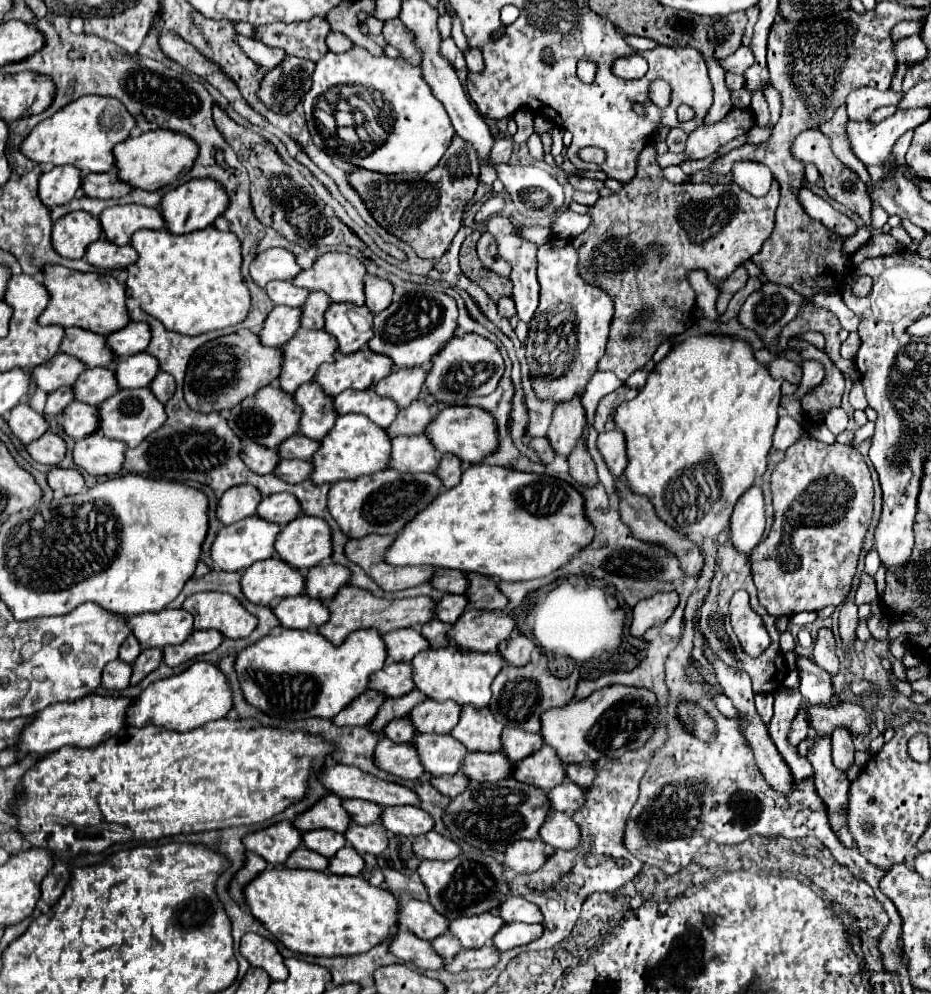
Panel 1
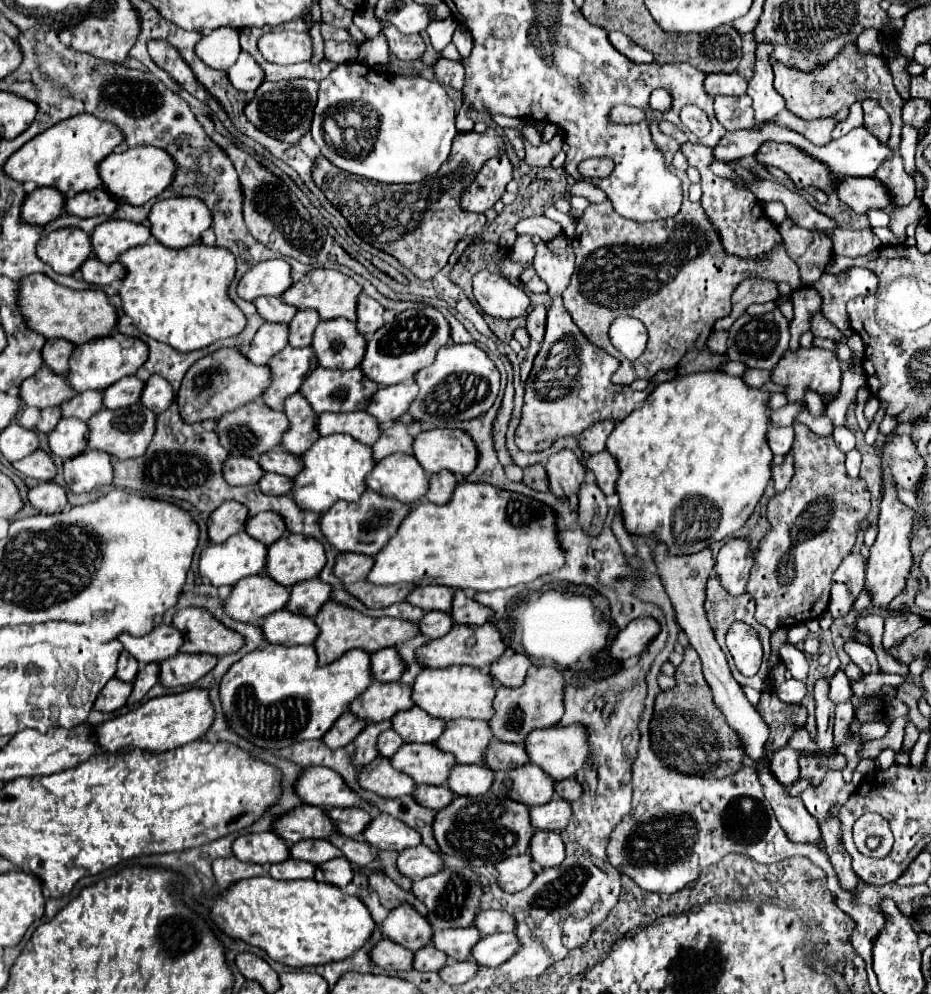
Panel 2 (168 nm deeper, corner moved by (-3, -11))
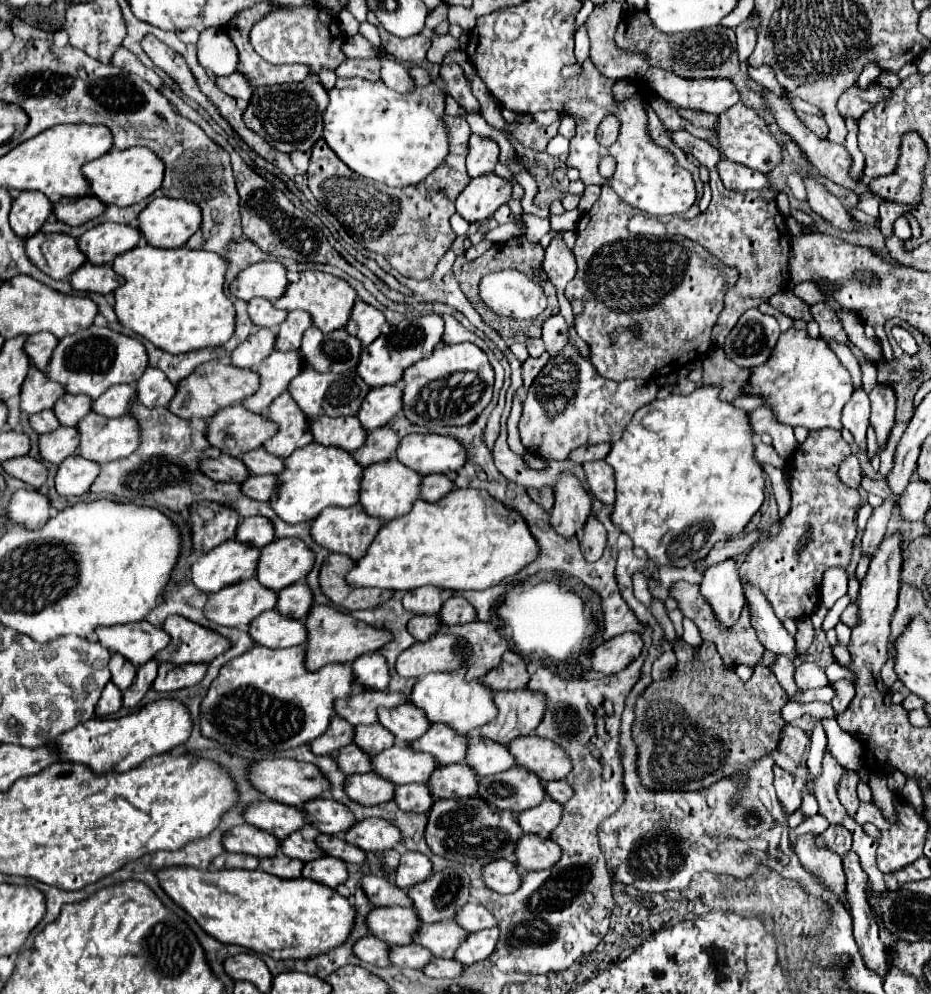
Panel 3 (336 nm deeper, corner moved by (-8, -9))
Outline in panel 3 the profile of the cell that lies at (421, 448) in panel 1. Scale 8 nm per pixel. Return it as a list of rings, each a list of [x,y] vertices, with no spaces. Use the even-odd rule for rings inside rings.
[[[395,459],[373,463],[363,469],[361,489],[359,489],[359,505],[371,517],[377,517],[387,523],[397,517],[403,517],[403,513],[409,513],[413,501],[419,497],[419,485],[421,485],[421,475],[415,473],[413,469],[407,469],[405,465],[401,465]]]

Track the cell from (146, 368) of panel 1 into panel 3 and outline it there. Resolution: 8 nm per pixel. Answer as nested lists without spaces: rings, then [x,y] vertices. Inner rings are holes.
[[[113,385],[99,399],[93,401],[91,411],[113,419],[113,417],[125,415],[133,401],[135,401],[135,387],[133,385]]]

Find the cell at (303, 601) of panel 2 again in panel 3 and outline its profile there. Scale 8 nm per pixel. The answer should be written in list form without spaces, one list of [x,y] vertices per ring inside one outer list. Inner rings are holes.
[[[297,583],[297,585],[289,585],[289,589],[281,589],[277,593],[277,611],[289,619],[297,619],[303,621],[305,615],[311,609],[311,591],[305,583]]]

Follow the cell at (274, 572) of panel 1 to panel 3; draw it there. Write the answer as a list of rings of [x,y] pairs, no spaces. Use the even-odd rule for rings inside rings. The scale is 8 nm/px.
[[[249,579],[209,595],[203,615],[217,625],[239,627],[249,625],[259,613],[273,609],[275,603],[275,591],[265,589],[257,579]]]

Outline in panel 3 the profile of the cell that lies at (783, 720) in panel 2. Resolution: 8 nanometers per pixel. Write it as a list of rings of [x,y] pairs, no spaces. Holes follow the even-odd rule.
[[[683,639],[675,643],[673,651],[677,655],[677,667],[671,677],[653,681],[635,703],[635,721],[631,735],[637,745],[637,773],[645,789],[697,791],[717,783],[719,779],[725,779],[727,775],[739,773],[777,747],[779,733],[785,725],[779,711],[789,701],[789,697],[775,675],[769,671],[769,665],[775,661],[775,655],[769,651],[765,651],[761,665],[755,667],[755,673],[747,683],[743,683],[737,673],[721,661],[715,645],[709,641],[701,645],[697,655]]]

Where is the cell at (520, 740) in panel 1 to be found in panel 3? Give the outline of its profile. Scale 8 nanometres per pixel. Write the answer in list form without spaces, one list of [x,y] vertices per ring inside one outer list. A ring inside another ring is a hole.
[[[477,733],[469,735],[465,761],[479,777],[495,775],[495,773],[501,773],[515,765],[513,755],[509,753],[509,749],[505,745],[487,741],[487,739],[479,737]]]

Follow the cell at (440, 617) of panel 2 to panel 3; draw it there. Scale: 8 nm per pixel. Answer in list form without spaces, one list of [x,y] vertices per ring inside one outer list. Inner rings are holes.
[[[415,615],[413,619],[409,619],[407,629],[409,633],[417,639],[417,641],[427,641],[437,629],[441,627],[441,621],[433,615]]]

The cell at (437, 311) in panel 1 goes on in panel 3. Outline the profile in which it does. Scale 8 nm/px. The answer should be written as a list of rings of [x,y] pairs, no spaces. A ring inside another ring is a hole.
[[[435,313],[407,319],[399,327],[391,329],[387,335],[377,337],[369,347],[365,347],[361,351],[361,359],[355,367],[355,371],[369,387],[395,385],[401,381],[403,371],[407,367],[411,367],[413,363],[431,355],[431,351],[441,343],[441,335],[443,335],[443,319]]]

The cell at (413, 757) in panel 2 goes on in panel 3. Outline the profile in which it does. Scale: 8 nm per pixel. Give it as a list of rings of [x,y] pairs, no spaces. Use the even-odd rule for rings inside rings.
[[[395,743],[391,749],[371,757],[371,769],[393,785],[427,783],[429,775],[437,769],[437,763],[429,753],[415,753],[401,743]]]

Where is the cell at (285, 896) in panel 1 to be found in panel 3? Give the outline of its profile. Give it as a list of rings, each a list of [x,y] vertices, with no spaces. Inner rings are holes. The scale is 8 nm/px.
[[[163,867],[155,875],[159,879],[161,889],[173,899],[173,903],[187,911],[207,935],[225,945],[247,947],[255,953],[265,953],[273,959],[303,959],[321,955],[341,945],[353,929],[355,909],[351,901],[341,897],[335,889],[329,889],[327,885],[319,885],[317,881],[309,881],[303,877],[277,879],[275,875],[267,875],[261,869],[201,871],[195,867]]]

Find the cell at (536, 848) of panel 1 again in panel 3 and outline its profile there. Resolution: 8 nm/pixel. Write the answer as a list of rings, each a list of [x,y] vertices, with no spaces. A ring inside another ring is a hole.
[[[493,861],[481,869],[483,885],[495,893],[513,893],[519,889],[521,873],[517,871],[513,861]]]

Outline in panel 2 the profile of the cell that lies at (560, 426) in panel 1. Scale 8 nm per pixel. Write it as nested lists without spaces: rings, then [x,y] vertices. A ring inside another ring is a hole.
[[[562,449],[550,455],[546,463],[546,473],[548,473],[550,489],[558,497],[576,495],[580,483],[584,481],[584,467],[578,461],[576,453],[570,449]]]

